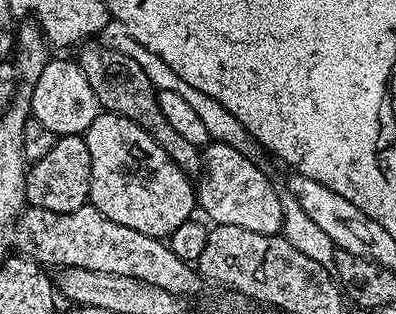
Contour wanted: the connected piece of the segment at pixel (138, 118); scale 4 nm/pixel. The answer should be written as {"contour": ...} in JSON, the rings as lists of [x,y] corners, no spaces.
{"contour":[[[100,42],[86,43],[81,50],[75,60],[81,65],[83,74],[87,74],[87,82],[91,82],[91,90],[95,90],[98,105],[106,112],[114,112],[117,116],[135,122],[135,126],[143,129],[156,144],[163,146],[163,150],[177,163],[179,170],[183,170],[190,178],[196,177],[203,168],[202,149],[191,145],[178,131],[171,130],[170,123],[159,110],[158,89],[153,87],[151,78],[147,78],[143,66],[139,66],[135,58],[113,52]]]}

